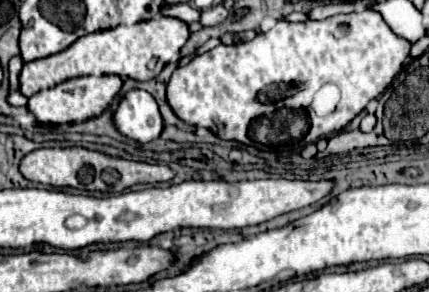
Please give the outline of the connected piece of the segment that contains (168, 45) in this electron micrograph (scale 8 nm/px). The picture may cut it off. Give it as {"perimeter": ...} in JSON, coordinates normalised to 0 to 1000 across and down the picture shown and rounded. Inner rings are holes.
{"perimeter":[[[373,58],[373,65],[326,72],[308,92],[224,106],[224,113],[186,127],[159,168],[131,188],[61,216],[47,250],[47,318],[61,332],[75,332],[79,318],[98,305],[117,305],[145,277],[191,264],[191,257],[280,257],[280,264],[317,271],[317,277],[345,277],[364,264],[378,243],[378,229],[420,182],[438,127],[443,127],[438,86],[429,72],[415,72],[410,58]],[[354,195],[368,195],[368,223],[364,236],[350,243],[345,209]]]}

